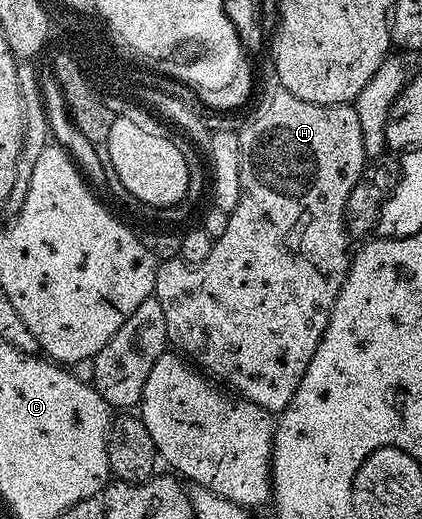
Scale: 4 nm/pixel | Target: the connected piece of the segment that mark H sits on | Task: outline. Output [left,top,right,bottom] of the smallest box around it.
[154,89,366,413]

